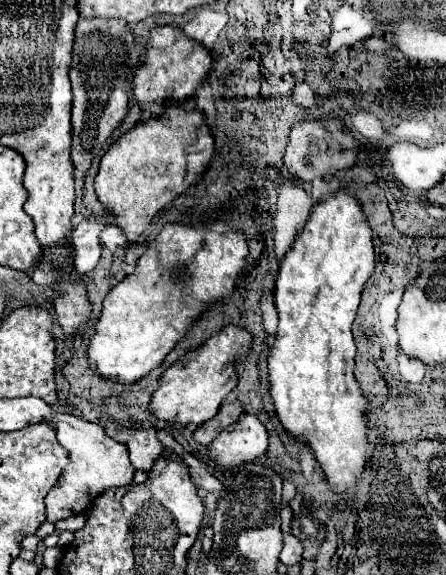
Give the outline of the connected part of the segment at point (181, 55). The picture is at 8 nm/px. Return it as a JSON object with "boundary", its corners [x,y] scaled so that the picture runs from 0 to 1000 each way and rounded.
{"boundary":[[[357,45],[339,52],[334,80],[330,80],[330,104],[316,122],[307,122],[298,136],[298,157],[303,157],[303,174],[316,184],[316,191],[352,202],[365,198],[370,191],[370,170],[388,174],[419,174],[428,170],[446,150],[460,143],[464,125],[473,122],[473,90],[428,70],[424,63],[410,59],[406,49],[392,45]]]}

